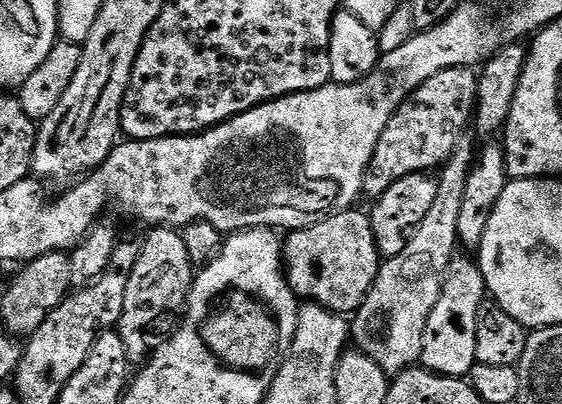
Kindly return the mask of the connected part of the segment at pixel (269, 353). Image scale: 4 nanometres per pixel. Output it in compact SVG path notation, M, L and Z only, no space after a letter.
M237 284L222 287L208 300L204 319L197 325L196 338L214 364L238 364L244 368L242 376L248 378L276 376L285 358L282 348L288 348L280 318L273 317L264 303L255 300L255 293L248 293L248 289L243 290Z

